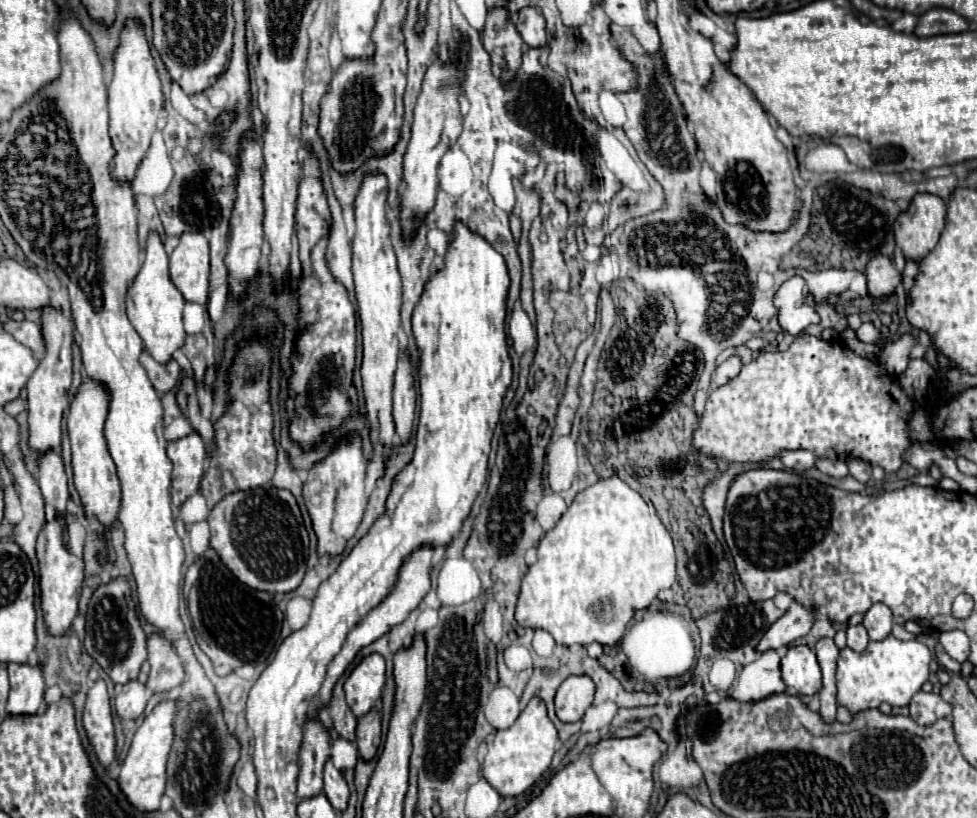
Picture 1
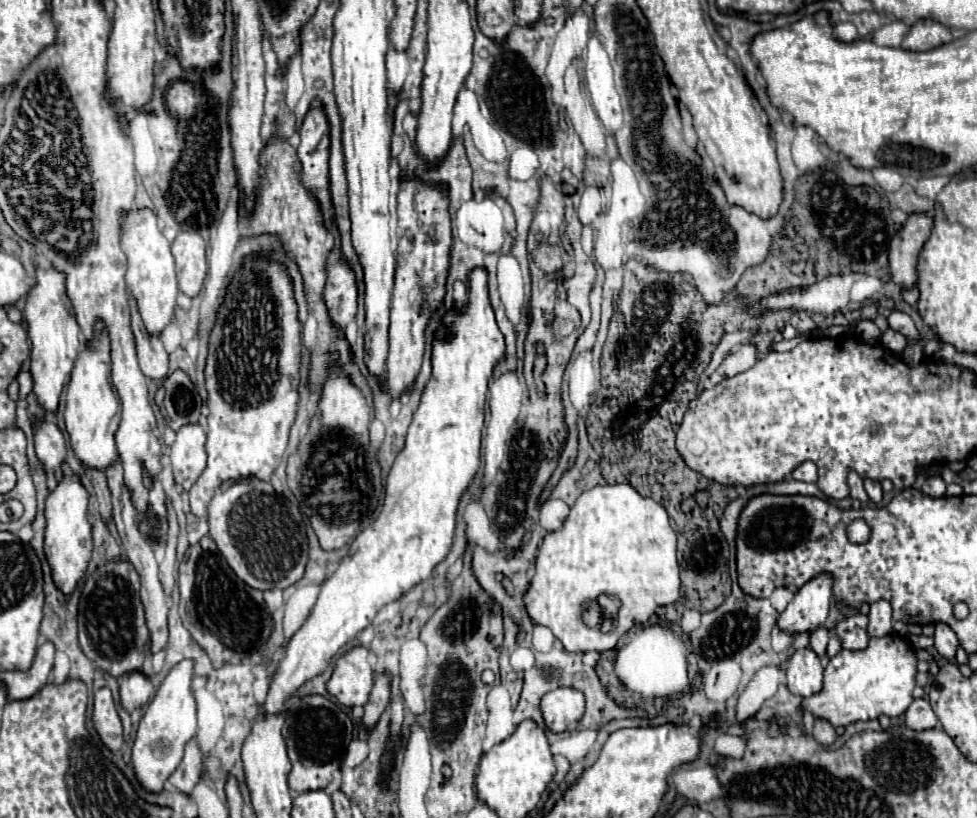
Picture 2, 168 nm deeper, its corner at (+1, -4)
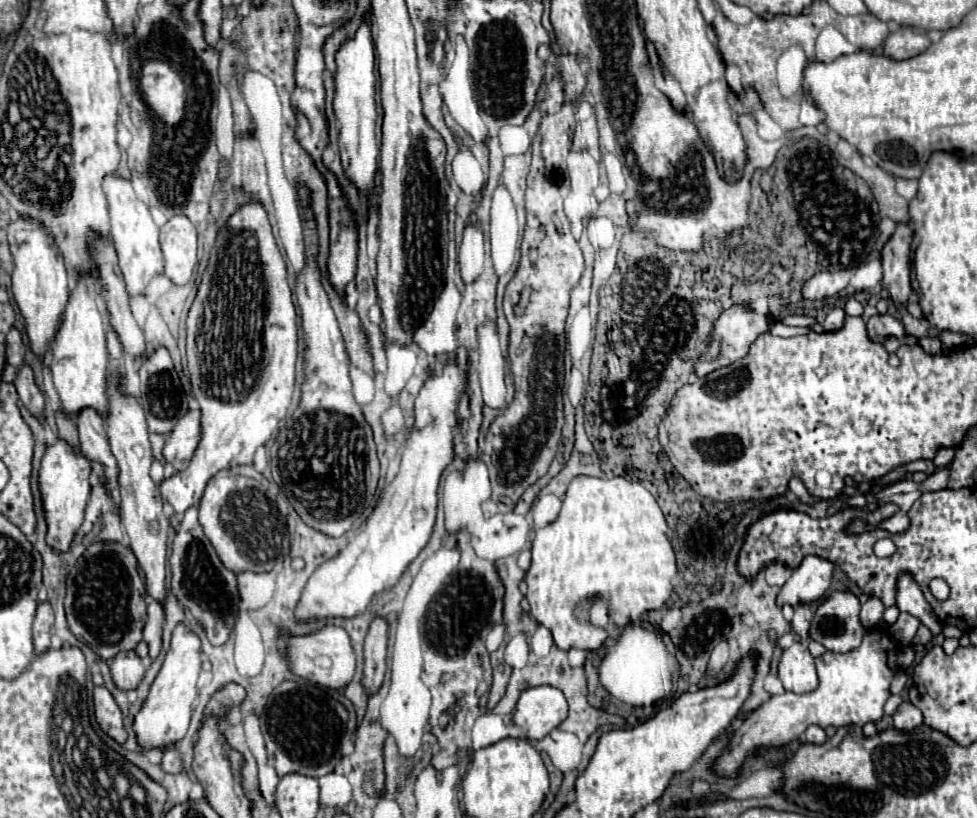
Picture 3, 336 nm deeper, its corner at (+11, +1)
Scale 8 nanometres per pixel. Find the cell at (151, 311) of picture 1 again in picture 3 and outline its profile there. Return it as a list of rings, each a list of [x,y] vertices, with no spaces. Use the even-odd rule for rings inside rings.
[[[109,175],[103,181],[103,191],[109,201],[109,217],[111,217],[111,237],[119,257],[119,267],[127,283],[127,291],[131,295],[145,293],[147,283],[163,271],[163,253],[159,247],[159,227],[153,223],[149,207],[135,195],[129,179],[119,175]]]

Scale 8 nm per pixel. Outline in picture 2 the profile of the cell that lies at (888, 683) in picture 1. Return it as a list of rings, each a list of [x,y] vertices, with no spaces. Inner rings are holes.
[[[895,632],[883,638],[871,638],[865,650],[841,650],[825,666],[821,692],[803,698],[803,708],[817,718],[827,718],[835,728],[849,726],[857,720],[873,720],[881,714],[889,718],[901,716],[913,702],[917,662],[913,646]]]

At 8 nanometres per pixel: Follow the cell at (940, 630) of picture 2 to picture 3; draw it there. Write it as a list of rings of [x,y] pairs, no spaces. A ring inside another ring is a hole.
[[[901,573],[897,577],[897,607],[899,611],[905,611],[917,617],[923,625],[927,625],[933,631],[933,635],[941,633],[939,619],[935,617],[931,605],[925,601],[921,587],[909,573]]]

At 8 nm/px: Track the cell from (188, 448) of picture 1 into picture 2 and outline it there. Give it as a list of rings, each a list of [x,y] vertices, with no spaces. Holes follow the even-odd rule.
[[[187,424],[177,432],[173,446],[169,446],[169,458],[173,464],[175,484],[181,484],[183,490],[189,490],[205,470],[207,462],[205,432],[199,424]]]

